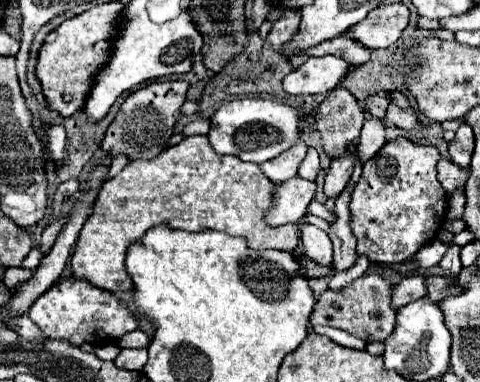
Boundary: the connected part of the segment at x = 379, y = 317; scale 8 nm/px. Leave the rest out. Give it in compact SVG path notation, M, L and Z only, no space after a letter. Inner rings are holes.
M363 275L355 283L347 285L343 291L325 291L317 299L313 313L311 313L311 325L329 325L343 329L365 343L373 341L385 341L395 325L395 309L389 307L389 295L393 285L379 277L379 275Z

